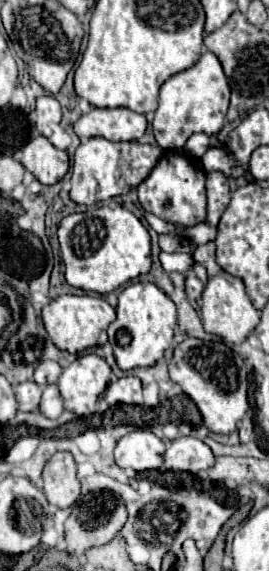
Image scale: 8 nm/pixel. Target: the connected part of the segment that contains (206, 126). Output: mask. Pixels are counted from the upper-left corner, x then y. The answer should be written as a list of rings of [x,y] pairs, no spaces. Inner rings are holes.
[[[205,50],[199,62],[175,76],[171,76],[159,90],[159,108],[153,118],[153,134],[163,150],[181,150],[187,138],[195,132],[207,136],[217,134],[225,124],[229,106],[229,84],[217,56]]]

